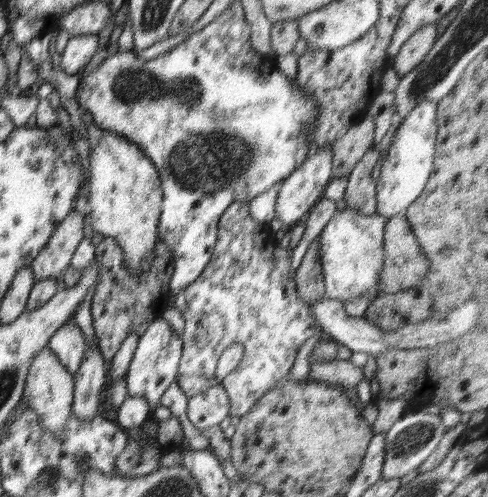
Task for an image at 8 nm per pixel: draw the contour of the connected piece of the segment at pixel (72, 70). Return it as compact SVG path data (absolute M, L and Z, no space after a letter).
M98 34L70 37L64 51L60 54L60 67L62 70L66 74L76 74L96 54L98 43Z

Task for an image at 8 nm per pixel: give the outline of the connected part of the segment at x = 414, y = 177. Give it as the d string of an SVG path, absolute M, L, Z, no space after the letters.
M418 103L395 132L388 155L380 168L380 178L376 181L376 215L392 218L403 213L418 198L432 175L432 167L438 133L437 103Z

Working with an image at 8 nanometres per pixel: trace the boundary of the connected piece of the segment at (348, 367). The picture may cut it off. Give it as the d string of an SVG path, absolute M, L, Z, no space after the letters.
M348 359L310 360L310 380L322 380L348 389L357 388L363 377L363 367L354 366Z

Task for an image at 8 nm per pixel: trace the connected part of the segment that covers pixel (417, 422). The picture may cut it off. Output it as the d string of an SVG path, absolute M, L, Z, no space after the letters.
M421 411L409 412L401 417L387 430L385 436L385 461L381 478L402 478L408 472L416 470L434 452L447 428L442 424L441 417Z

